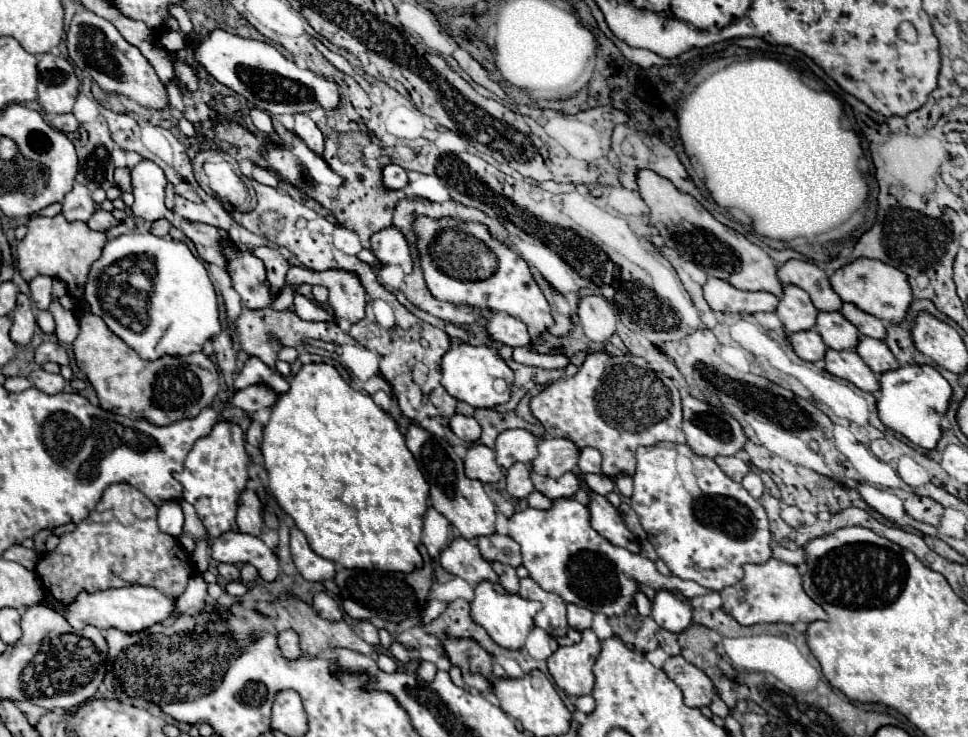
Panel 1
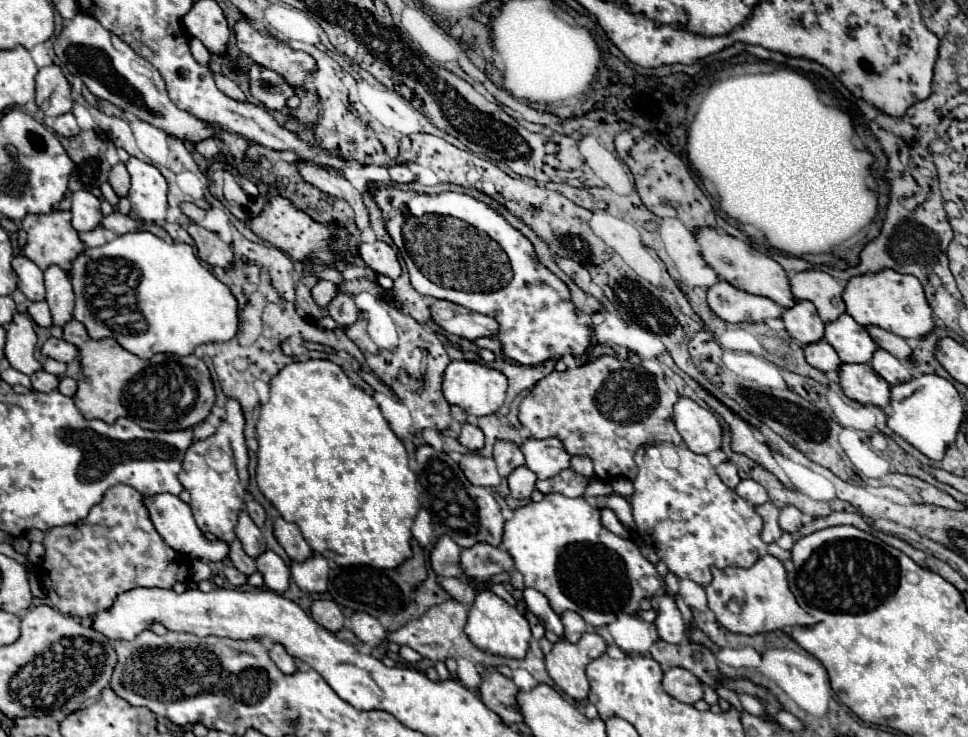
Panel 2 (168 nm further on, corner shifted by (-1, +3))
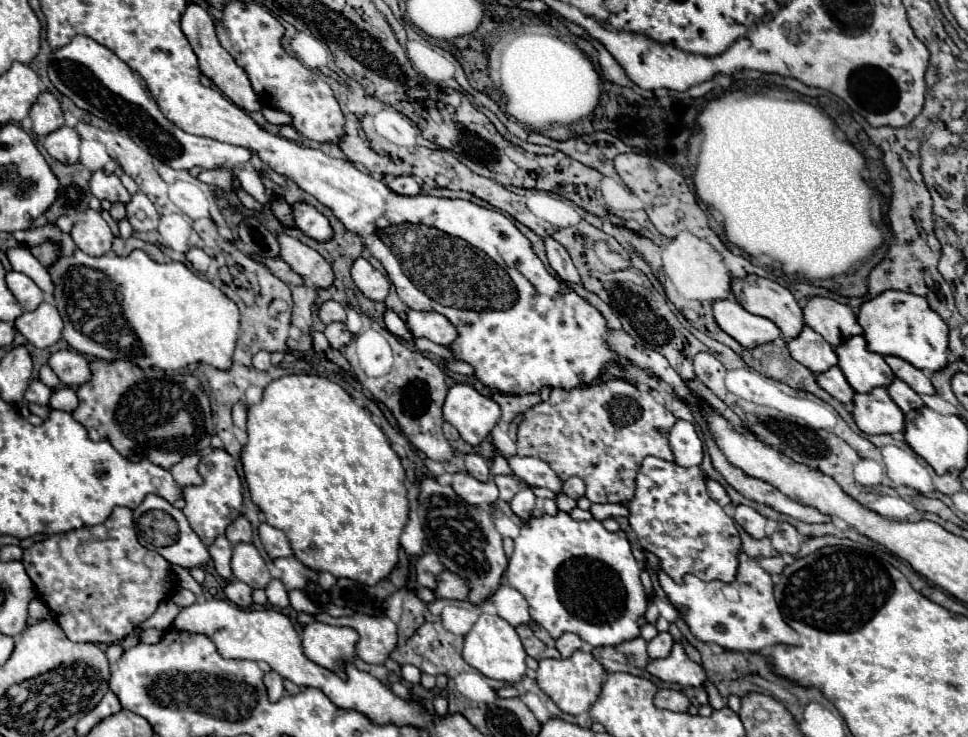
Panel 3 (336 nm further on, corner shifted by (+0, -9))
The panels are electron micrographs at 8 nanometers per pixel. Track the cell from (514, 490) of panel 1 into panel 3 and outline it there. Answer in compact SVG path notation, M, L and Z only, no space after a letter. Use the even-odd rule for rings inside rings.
M523 488L519 490L513 500L509 502L511 504L511 510L521 518L521 520L529 520L531 518L531 512L535 508L535 494L531 488Z

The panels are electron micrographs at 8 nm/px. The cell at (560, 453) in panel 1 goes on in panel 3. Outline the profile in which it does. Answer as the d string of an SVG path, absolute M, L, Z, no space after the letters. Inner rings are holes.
M511 456L509 468L527 486L543 486L543 488L549 488L553 492L561 492L563 482L557 478L557 474L551 470L551 466L539 458Z

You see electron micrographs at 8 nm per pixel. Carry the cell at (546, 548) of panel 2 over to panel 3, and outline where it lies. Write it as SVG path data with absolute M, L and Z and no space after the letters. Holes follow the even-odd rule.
M567 512L523 522L505 582L523 594L531 618L553 638L573 632L595 648L637 638L635 616L647 610L647 596L625 532L607 532L597 520L577 522Z

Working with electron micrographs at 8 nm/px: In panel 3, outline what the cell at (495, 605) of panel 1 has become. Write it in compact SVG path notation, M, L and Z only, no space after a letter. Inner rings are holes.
M481 614L479 620L473 624L471 632L465 636L465 646L463 646L463 660L479 670L483 676L493 678L493 680L505 680L505 682L519 682L525 672L527 672L527 664L525 664L525 650L523 644L515 632L515 628L505 622L501 616L497 614Z

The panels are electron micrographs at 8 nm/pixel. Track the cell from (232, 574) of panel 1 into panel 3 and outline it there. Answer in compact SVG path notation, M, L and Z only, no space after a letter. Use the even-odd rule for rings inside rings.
M231 582L225 588L225 596L229 598L229 602L233 602L235 606L239 606L243 610L247 610L251 606L251 592L253 590L243 582Z

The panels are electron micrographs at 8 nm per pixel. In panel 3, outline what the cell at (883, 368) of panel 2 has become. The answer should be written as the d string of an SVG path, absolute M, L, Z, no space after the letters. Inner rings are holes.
M899 378L893 380L893 384L887 388L887 392L889 392L889 396L893 398L893 402L895 402L903 412L909 412L909 410L915 410L915 408L925 406L923 400L921 400L921 396L919 396L917 392L913 392L913 390L911 390L903 380L899 380Z

